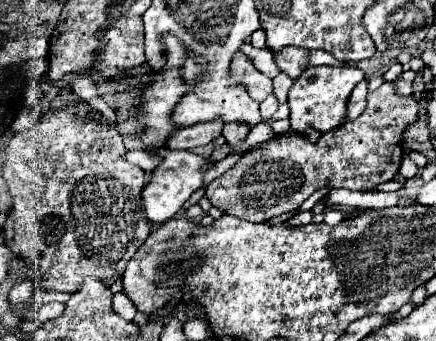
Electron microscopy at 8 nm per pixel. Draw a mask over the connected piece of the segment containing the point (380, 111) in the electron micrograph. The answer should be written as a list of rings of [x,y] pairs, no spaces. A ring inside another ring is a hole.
[[[384,82],[368,96],[358,120],[322,134],[318,142],[310,142],[300,132],[278,134],[262,142],[242,154],[228,172],[212,180],[210,188],[206,188],[206,198],[214,208],[236,218],[266,222],[278,214],[296,210],[320,188],[376,190],[378,184],[394,180],[398,174],[402,162],[402,132],[416,118],[416,100],[412,96],[398,96],[392,82]]]

